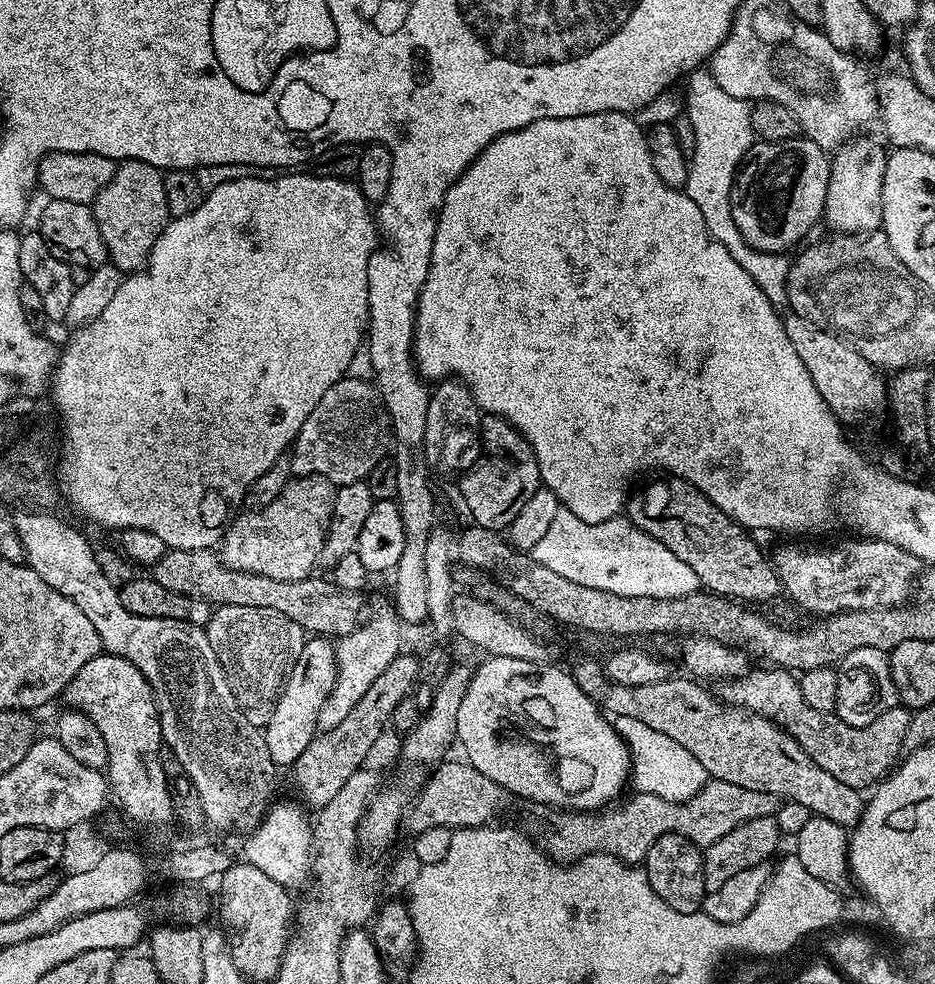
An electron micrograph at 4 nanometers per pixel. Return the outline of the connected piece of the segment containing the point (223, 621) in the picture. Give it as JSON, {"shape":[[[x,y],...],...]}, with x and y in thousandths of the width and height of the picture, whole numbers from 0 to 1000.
{"shape":[[[236,614],[224,628],[220,641],[258,724],[271,736],[286,738],[310,681],[314,681],[314,673],[323,665],[325,638],[319,632],[310,632],[306,624],[297,624],[297,620]]]}

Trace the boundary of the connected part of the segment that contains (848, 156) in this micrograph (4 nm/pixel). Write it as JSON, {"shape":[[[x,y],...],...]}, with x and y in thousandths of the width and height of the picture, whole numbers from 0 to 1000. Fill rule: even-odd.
{"shape":[[[908,144],[889,160],[886,172],[886,192],[880,227],[887,228],[894,238],[927,238],[938,235],[943,229],[943,181],[948,177],[950,154],[937,146],[916,146]]]}

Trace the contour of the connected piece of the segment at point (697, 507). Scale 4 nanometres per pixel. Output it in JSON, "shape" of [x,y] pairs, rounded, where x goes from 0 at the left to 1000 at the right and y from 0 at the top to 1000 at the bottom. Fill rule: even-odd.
{"shape":[[[702,486],[698,492],[690,494],[686,500],[677,499],[670,509],[670,524],[679,537],[686,537],[697,550],[707,557],[725,563],[742,583],[747,583],[750,595],[766,606],[776,606],[781,610],[795,612],[800,616],[821,614],[831,605],[835,605],[834,585],[825,568],[817,566],[817,561],[803,549],[801,542],[789,530],[785,530],[755,502],[751,502],[738,490],[722,486]]]}

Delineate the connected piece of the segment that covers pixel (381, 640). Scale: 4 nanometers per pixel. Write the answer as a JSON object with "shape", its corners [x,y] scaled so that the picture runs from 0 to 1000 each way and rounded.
{"shape":[[[416,617],[409,618],[395,629],[393,627],[386,637],[360,649],[357,657],[359,660],[358,695],[340,726],[339,741],[347,743],[361,738],[363,734],[366,734],[378,722],[380,714],[391,705],[397,694],[429,664],[431,659],[429,659],[428,638],[430,639],[430,634],[427,627]]]}

